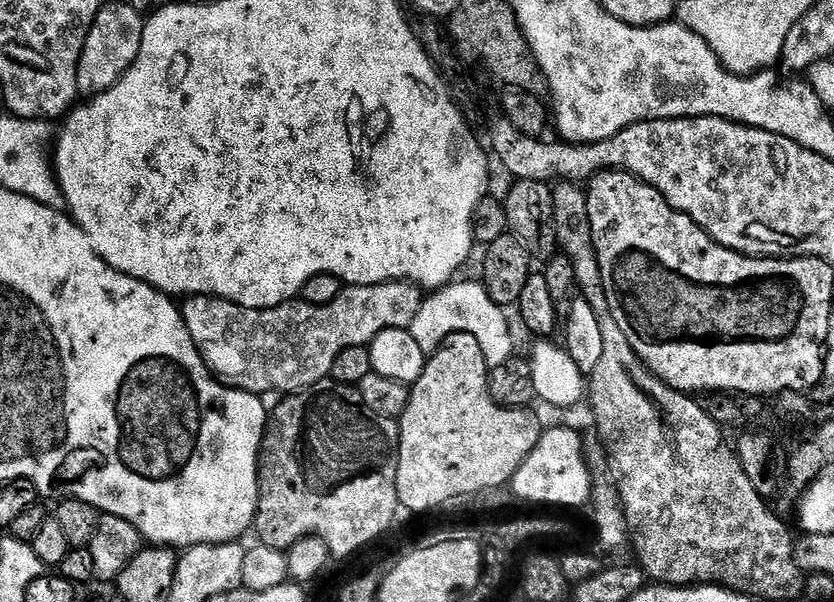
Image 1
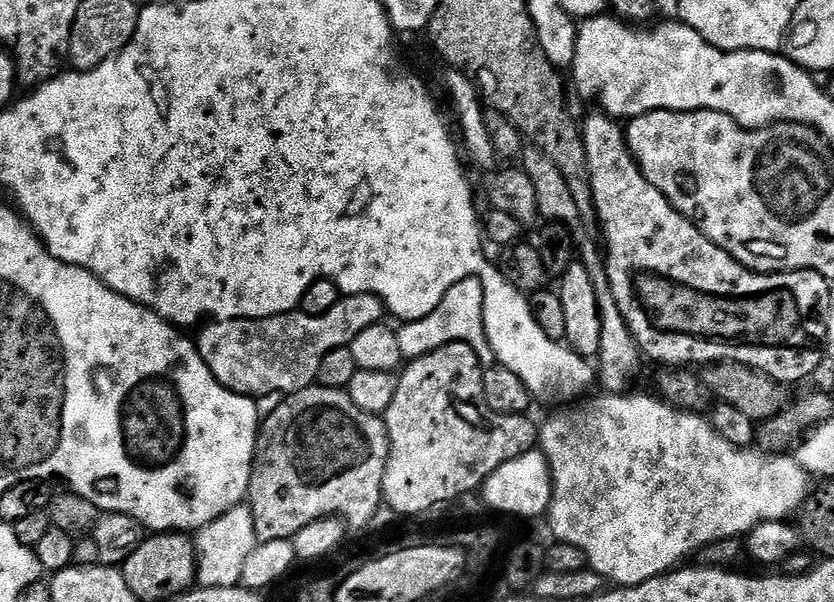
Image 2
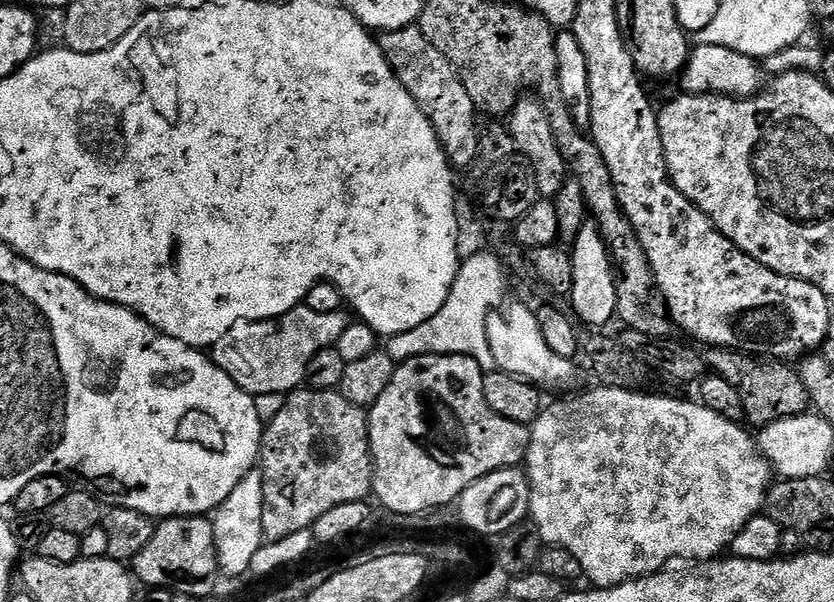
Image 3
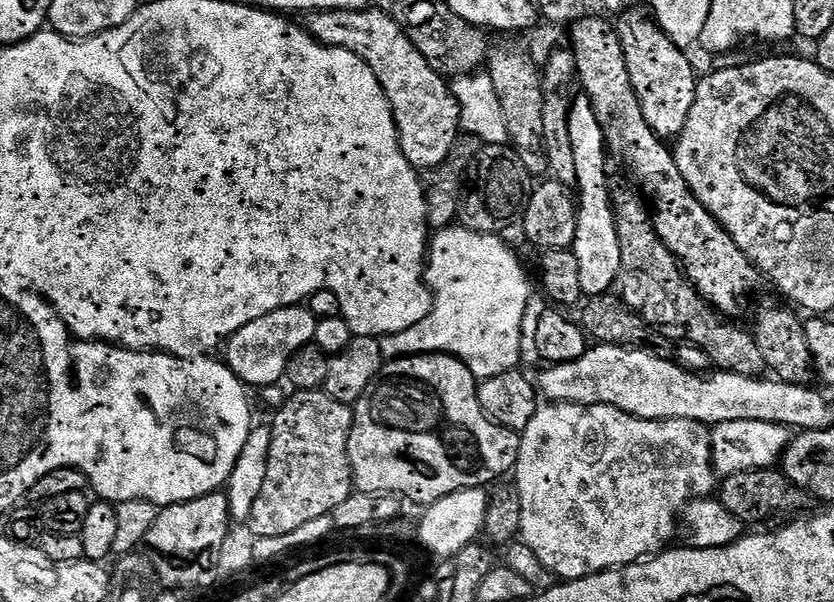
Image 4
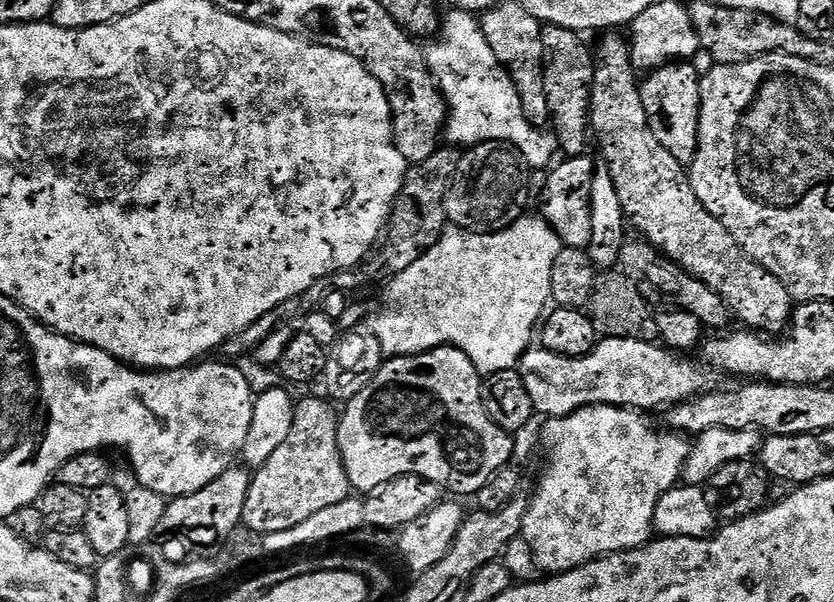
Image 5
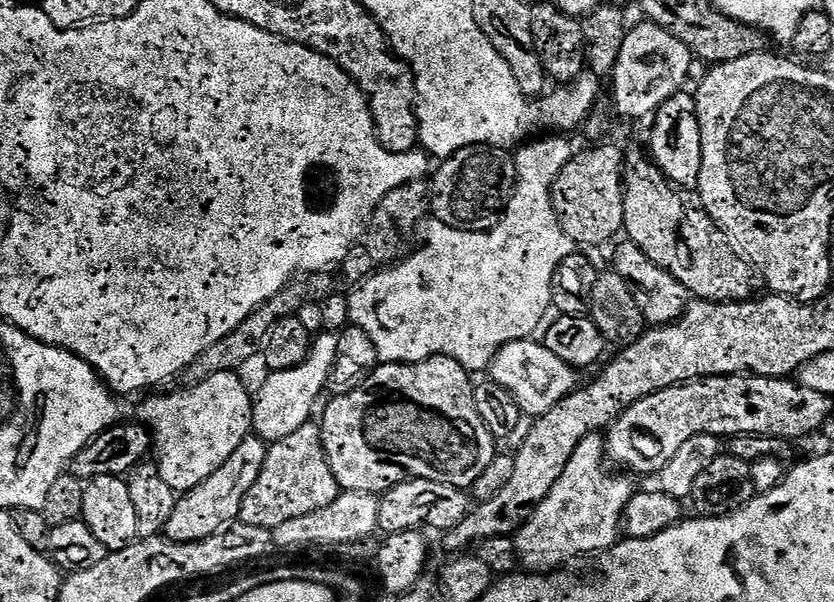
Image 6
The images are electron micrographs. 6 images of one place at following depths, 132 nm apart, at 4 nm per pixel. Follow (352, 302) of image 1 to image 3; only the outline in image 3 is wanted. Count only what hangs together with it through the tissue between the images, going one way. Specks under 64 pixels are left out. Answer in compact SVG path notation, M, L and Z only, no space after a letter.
M306 306L290 310L285 316L273 320L247 320L244 324L234 326L210 349L210 359L217 364L243 392L252 393L253 397L280 396L291 394L301 387L308 379L308 367L314 354L336 346L343 332L349 328L349 313L341 310L330 314L318 314Z

